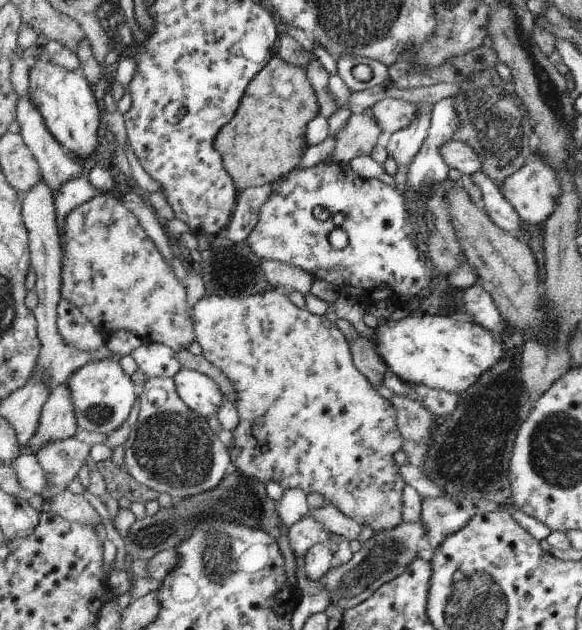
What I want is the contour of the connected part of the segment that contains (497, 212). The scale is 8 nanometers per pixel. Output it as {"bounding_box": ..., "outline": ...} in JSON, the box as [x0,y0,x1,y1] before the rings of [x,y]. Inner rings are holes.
{"bounding_box":[471,171,525,237],"outline":[[[481,171],[471,177],[483,193],[484,210],[491,221],[512,236],[519,237],[524,233],[525,230],[521,228],[522,219],[510,202],[502,196],[498,184]]]}

